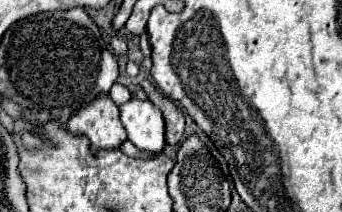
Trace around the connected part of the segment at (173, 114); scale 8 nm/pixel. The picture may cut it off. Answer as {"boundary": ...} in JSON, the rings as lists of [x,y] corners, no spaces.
{"boundary":[[[147,79],[141,83],[141,87],[143,87],[145,93],[149,95],[151,103],[155,103],[155,105],[161,109],[161,113],[163,113],[165,129],[167,129],[167,133],[165,133],[167,143],[169,143],[169,145],[181,143],[181,141],[183,141],[183,133],[185,133],[185,117],[183,117],[179,105],[175,105],[173,101],[169,101],[165,95],[157,93],[155,85],[153,85],[151,81],[147,81]]]}

